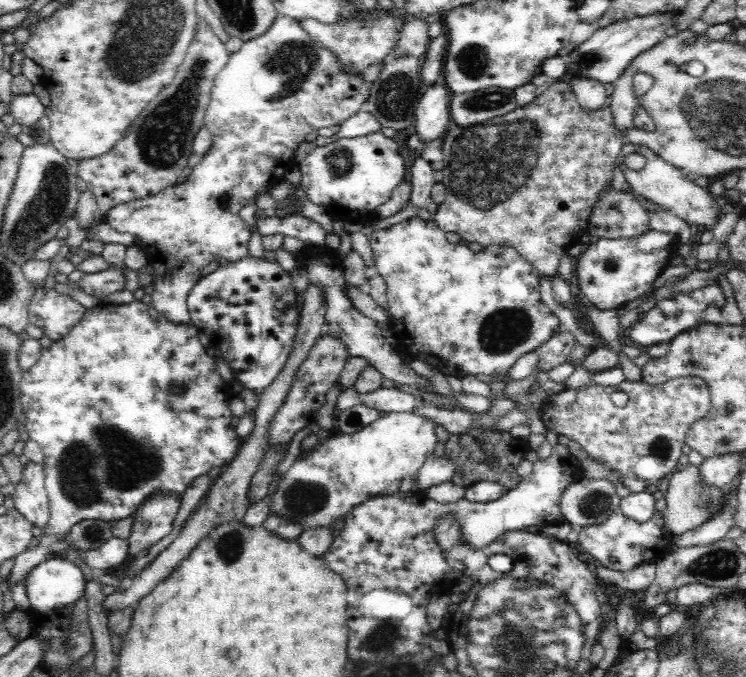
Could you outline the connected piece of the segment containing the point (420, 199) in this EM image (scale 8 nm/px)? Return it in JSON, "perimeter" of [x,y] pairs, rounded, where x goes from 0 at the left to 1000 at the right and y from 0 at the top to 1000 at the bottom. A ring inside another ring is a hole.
{"perimeter":[[[558,229],[552,236],[552,244],[548,247],[551,261],[551,288],[547,304],[555,307],[568,307],[571,295],[578,292],[579,276],[586,270],[582,266],[582,248],[564,229]]]}

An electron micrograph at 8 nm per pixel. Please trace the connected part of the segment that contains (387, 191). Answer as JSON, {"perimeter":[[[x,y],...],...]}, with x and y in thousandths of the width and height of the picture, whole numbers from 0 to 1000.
{"perimeter":[[[509,194],[479,204],[458,204],[445,213],[426,217],[416,225],[399,245],[403,261],[398,272],[410,284],[413,295],[425,304],[434,304],[444,323],[469,329],[499,328],[505,321],[505,307],[515,298],[520,298],[525,281],[542,267],[546,248],[534,225],[531,210]]]}

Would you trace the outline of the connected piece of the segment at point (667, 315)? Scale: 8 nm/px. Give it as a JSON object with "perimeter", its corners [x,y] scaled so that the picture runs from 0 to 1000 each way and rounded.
{"perimeter":[[[957,418],[954,422],[944,422],[929,431],[909,431],[898,440],[882,443],[875,455],[863,462],[863,470],[853,473],[845,482],[845,499],[857,511],[875,511],[886,505],[897,507],[912,490],[920,490],[922,484],[938,480],[942,476],[944,458],[949,452],[971,455],[973,442],[968,425]]]}

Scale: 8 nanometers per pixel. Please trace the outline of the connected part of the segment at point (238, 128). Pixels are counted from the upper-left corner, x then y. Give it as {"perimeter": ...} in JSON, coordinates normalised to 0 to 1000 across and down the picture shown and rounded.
{"perimeter":[[[373,22],[363,41],[359,41],[354,52],[340,56],[340,59],[332,59],[327,64],[324,71],[318,77],[307,80],[306,93],[292,106],[287,124],[283,130],[283,146],[279,152],[279,160],[275,165],[273,188],[282,195],[283,199],[283,219],[279,222],[269,238],[257,248],[257,256],[253,258],[251,266],[243,272],[235,272],[221,278],[217,284],[208,287],[206,290],[196,294],[176,295],[169,301],[160,301],[153,307],[149,307],[143,316],[143,329],[154,337],[158,343],[173,343],[182,350],[181,360],[190,363],[197,378],[197,390],[206,394],[206,415],[204,421],[209,424],[205,428],[202,439],[202,451],[220,465],[223,471],[231,474],[231,477],[251,479],[256,483],[255,462],[251,453],[251,437],[255,428],[260,425],[260,415],[268,405],[268,397],[273,396],[284,384],[292,384],[292,381],[300,381],[307,387],[316,387],[318,384],[330,381],[332,375],[332,357],[338,346],[335,334],[319,318],[322,309],[334,297],[349,287],[349,284],[359,285],[369,272],[373,272],[379,264],[383,264],[381,257],[386,254],[393,244],[395,244],[394,226],[398,223],[402,211],[410,208],[413,198],[425,195],[436,186],[445,186],[448,183],[458,183],[461,177],[466,177],[472,168],[485,162],[487,154],[493,148],[497,129],[488,120],[487,106],[469,106],[465,109],[457,95],[452,81],[445,77],[436,74],[432,68],[428,68],[403,38],[402,32],[395,28],[387,27],[382,22]]]}

